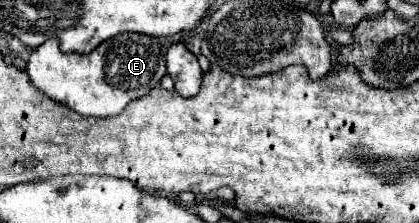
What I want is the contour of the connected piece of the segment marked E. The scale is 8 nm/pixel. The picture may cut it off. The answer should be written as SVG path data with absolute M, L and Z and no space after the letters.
M119 34L115 38L109 38L109 40L101 42L89 54L61 52L59 50L59 40L49 38L47 42L43 42L39 48L35 48L31 52L29 62L27 62L27 74L29 74L31 82L41 92L45 92L53 100L69 106L71 110L75 110L75 112L79 112L83 116L115 116L129 102L133 102L133 100L149 94L159 84L159 80L165 74L165 58L161 54L159 42L155 38L143 36L143 34Z

